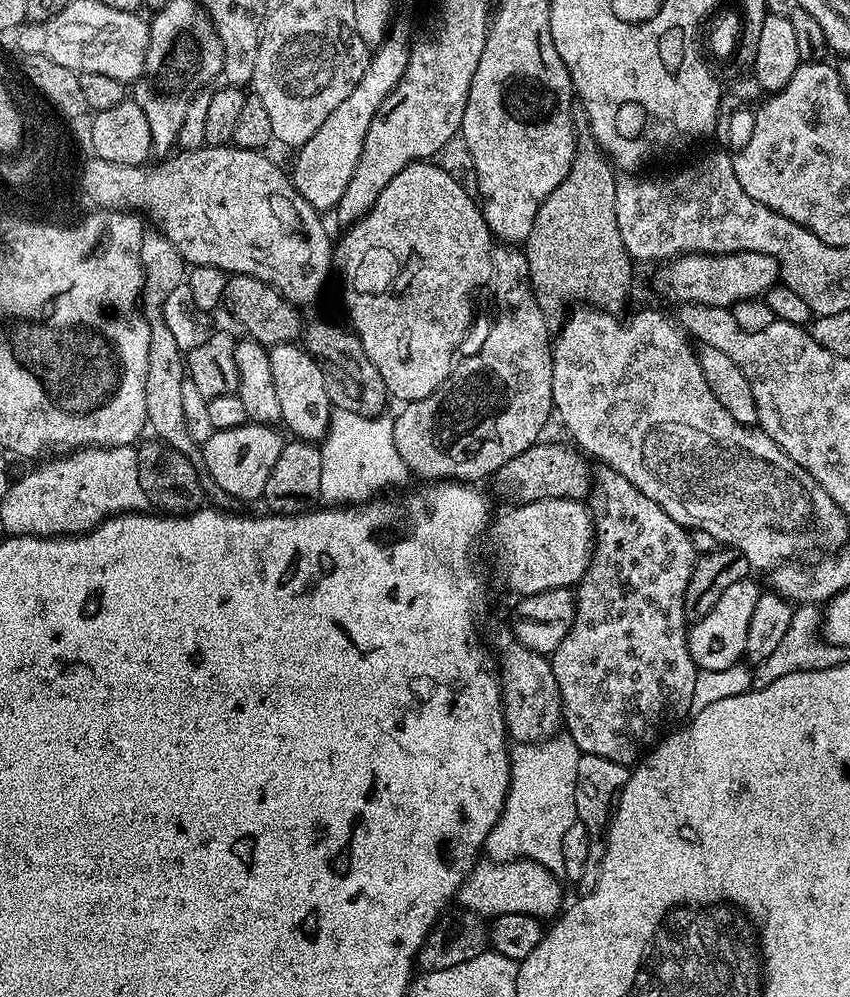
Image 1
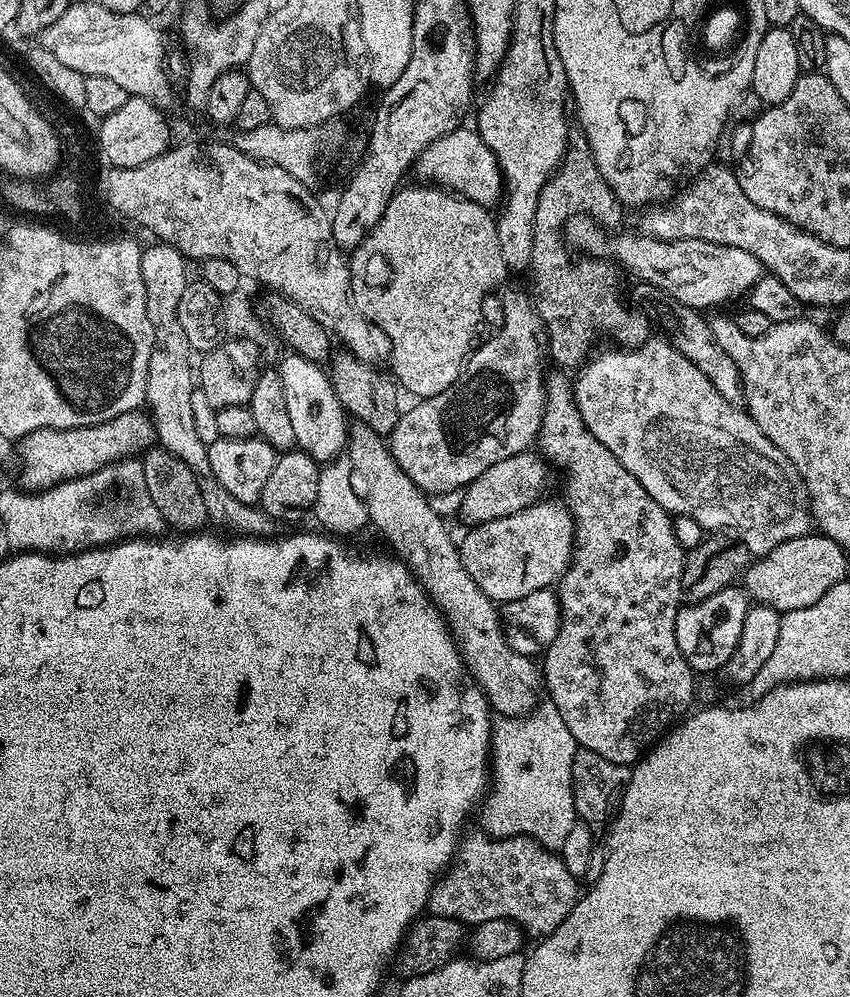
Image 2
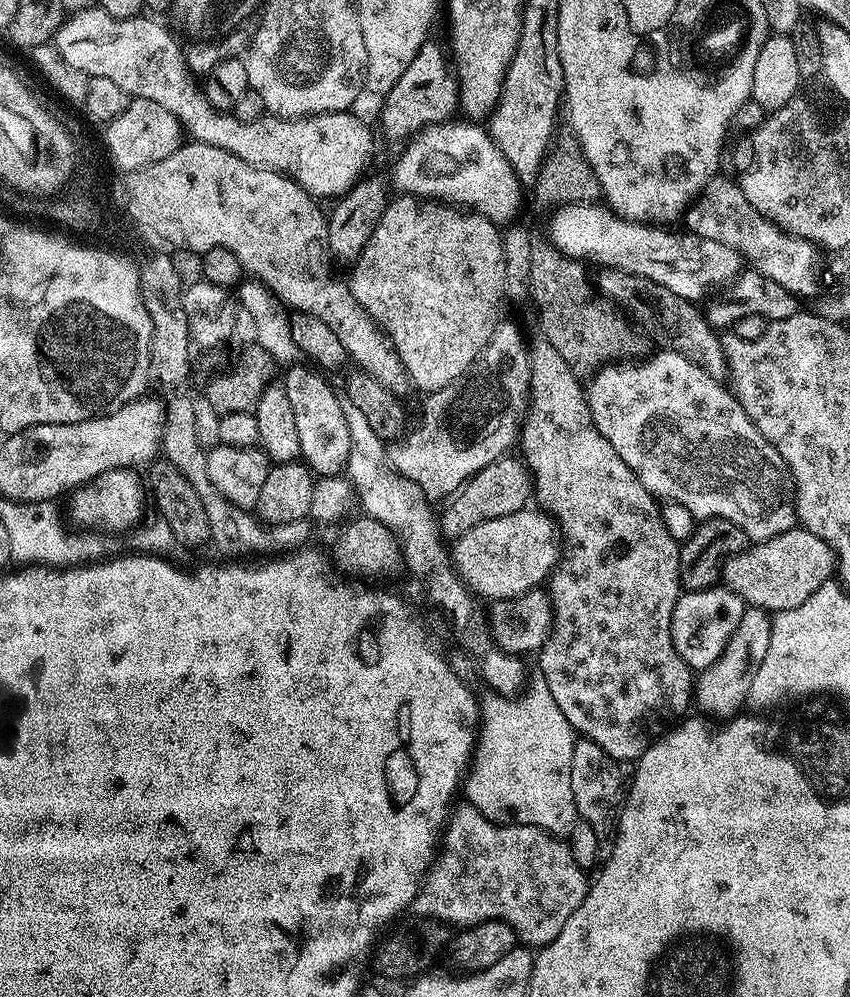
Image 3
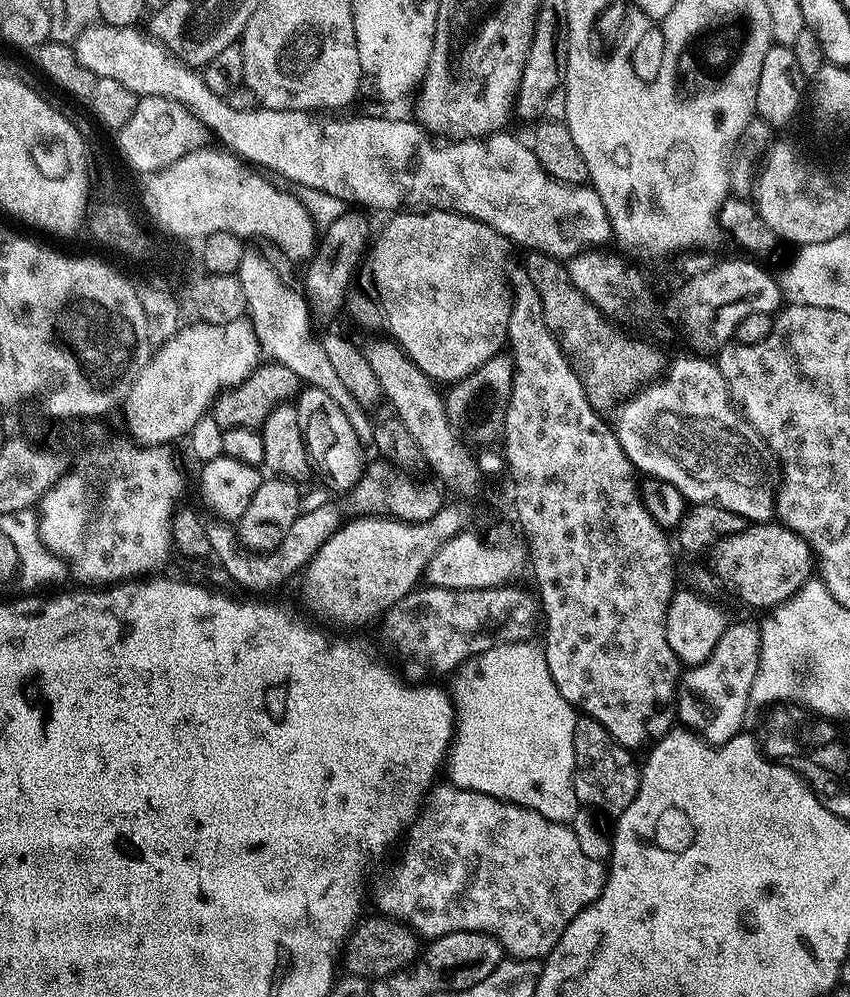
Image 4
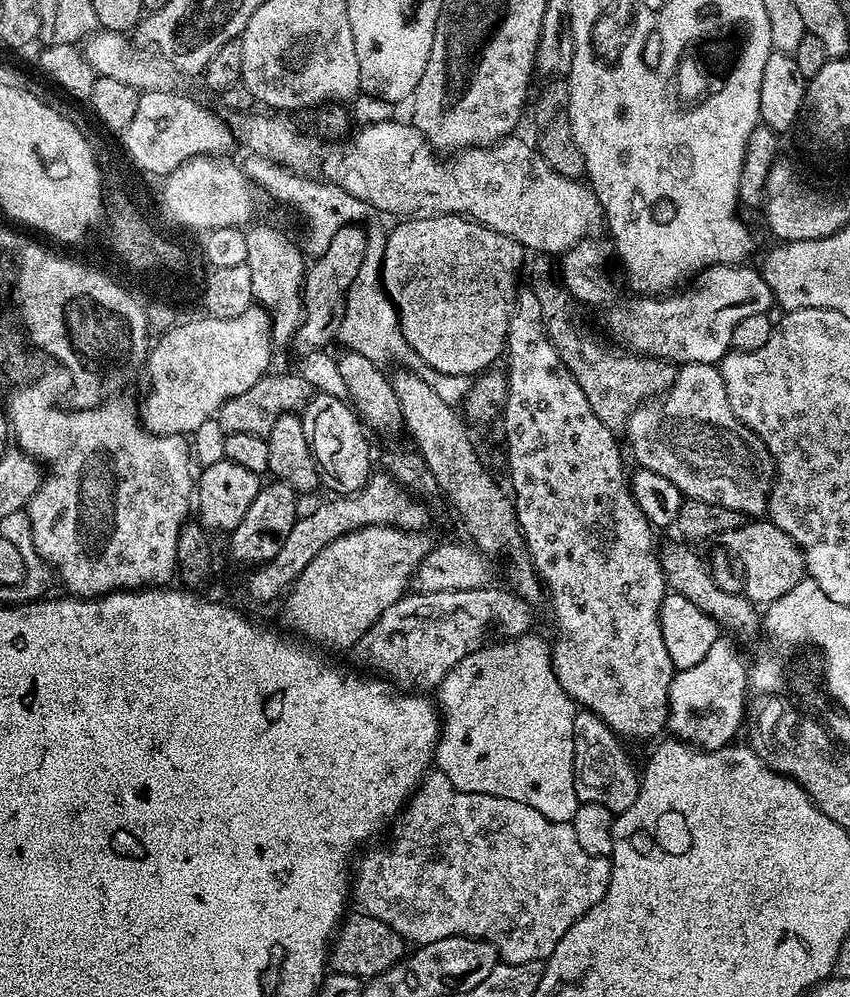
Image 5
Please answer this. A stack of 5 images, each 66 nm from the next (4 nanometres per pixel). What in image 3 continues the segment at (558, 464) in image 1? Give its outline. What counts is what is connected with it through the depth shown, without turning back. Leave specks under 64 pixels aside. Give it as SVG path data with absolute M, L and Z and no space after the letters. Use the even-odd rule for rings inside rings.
M503 456L478 470L471 476L464 487L451 497L448 509L442 516L442 532L445 537L456 538L474 526L490 518L506 517L512 513L521 511L527 504L527 498L531 497L531 475L527 467L516 457Z

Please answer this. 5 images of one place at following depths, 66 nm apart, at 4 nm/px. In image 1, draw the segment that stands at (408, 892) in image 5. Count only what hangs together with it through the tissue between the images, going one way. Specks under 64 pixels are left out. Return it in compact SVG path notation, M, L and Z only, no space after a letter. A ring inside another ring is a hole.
M484 858L472 867L462 882L458 904L460 900L461 909L477 912L485 918L495 918L502 914L526 914L537 918L552 915L555 917L565 903L560 882L562 883L562 880L557 873L533 860L508 860L505 864L497 864L495 860Z

